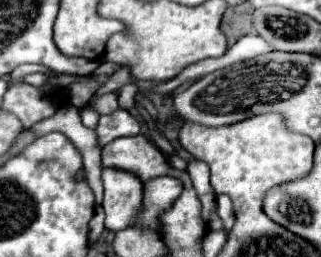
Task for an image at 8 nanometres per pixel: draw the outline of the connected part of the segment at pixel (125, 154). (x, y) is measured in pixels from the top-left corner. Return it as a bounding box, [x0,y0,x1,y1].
[102,134,178,181]

